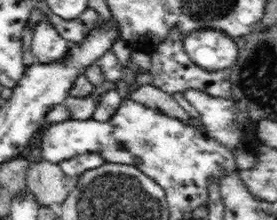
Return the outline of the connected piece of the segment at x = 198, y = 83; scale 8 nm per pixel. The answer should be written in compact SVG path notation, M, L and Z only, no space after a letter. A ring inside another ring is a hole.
M177 29L171 31L169 36L161 44L156 45L155 54L152 55L153 65L149 69L151 81L148 84L156 86L167 94L182 93L183 90L192 88L201 90L209 95L225 100L232 100L233 93L231 88L230 69L209 69L200 68L191 61L191 58L184 50L183 36Z

